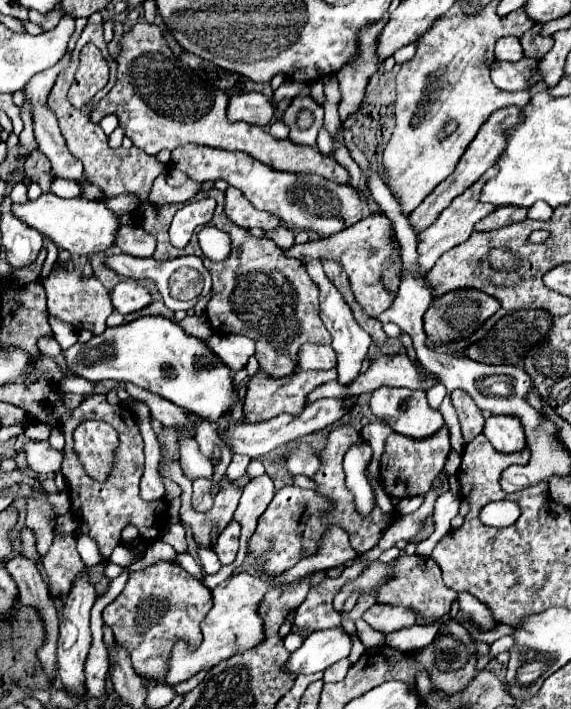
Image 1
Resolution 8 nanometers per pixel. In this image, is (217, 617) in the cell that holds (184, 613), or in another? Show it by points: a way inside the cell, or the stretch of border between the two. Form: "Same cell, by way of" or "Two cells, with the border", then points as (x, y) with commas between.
Two cells, with the border (170, 666), (169, 659), (171, 658), (174, 646), (179, 641), (184, 641), (191, 649), (200, 647), (203, 640), (201, 623), (213, 606), (211, 591)

